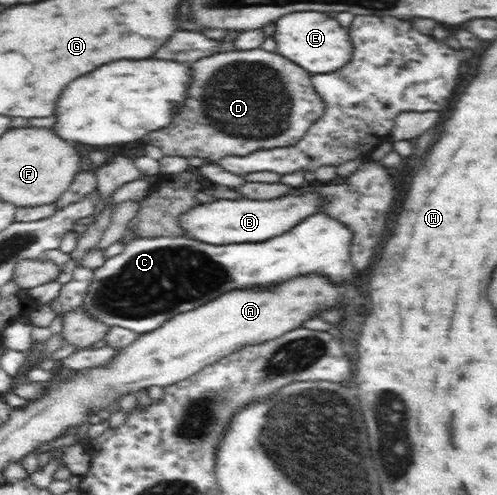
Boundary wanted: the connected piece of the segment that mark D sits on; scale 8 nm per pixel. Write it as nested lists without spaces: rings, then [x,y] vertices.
[[[260,48],[219,51],[191,62],[191,82],[187,83],[185,92],[189,92],[189,104],[179,108],[168,124],[169,128],[150,132],[145,138],[149,145],[161,149],[164,157],[197,156],[217,163],[226,156],[249,155],[259,151],[259,148],[292,147],[297,140],[304,138],[311,124],[317,122],[325,112],[324,101],[316,92],[309,72],[279,53]]]

